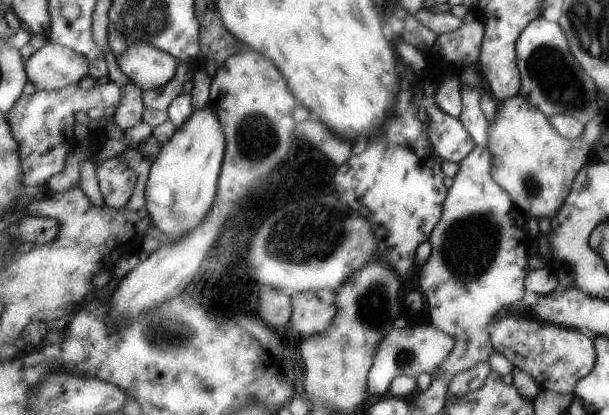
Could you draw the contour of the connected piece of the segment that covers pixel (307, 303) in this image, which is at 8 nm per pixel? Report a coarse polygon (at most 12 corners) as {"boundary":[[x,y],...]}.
{"boundary":[[331,288],[292,296],[299,337],[326,332],[338,310]]}

